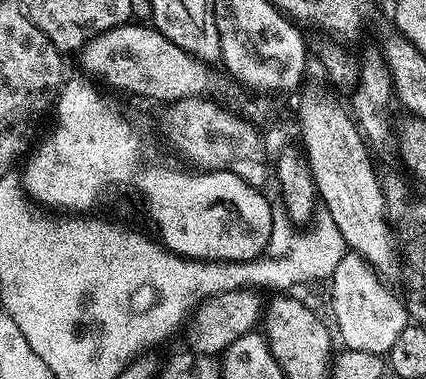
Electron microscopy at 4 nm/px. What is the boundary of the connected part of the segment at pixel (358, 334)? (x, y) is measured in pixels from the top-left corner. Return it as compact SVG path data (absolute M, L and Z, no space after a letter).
M348 253L341 257L329 280L331 309L335 313L333 327L338 338L343 338L346 350L386 356L397 341L397 333L409 326L409 312L404 300L398 299L375 271L378 270L361 255Z

